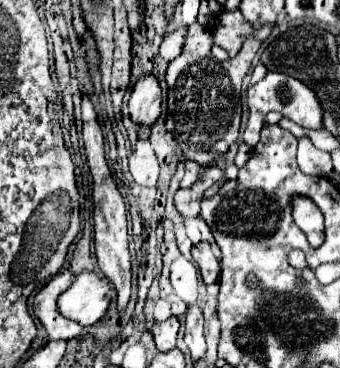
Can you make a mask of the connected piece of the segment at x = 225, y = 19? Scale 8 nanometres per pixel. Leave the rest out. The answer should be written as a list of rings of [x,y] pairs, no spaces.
[[[239,8],[233,11],[224,10],[219,17],[216,28],[213,28],[214,44],[222,46],[230,58],[234,58],[247,38],[253,37],[264,41],[272,32],[274,26],[263,26],[258,32],[250,28],[244,20]]]

